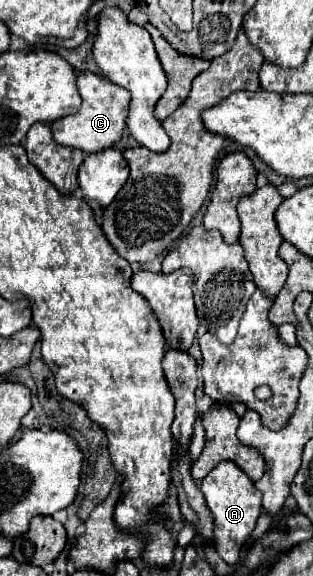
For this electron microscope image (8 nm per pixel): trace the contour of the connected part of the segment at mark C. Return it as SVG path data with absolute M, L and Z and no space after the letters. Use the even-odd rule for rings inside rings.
M85 70L77 76L77 88L83 98L83 104L77 114L65 116L59 122L51 124L53 138L63 146L79 148L87 154L99 152L105 148L113 148L115 144L119 144L119 140L123 138L123 132L127 128L127 112L129 112L131 94L127 90L123 90L121 86L111 84L107 78L97 76L89 70Z

